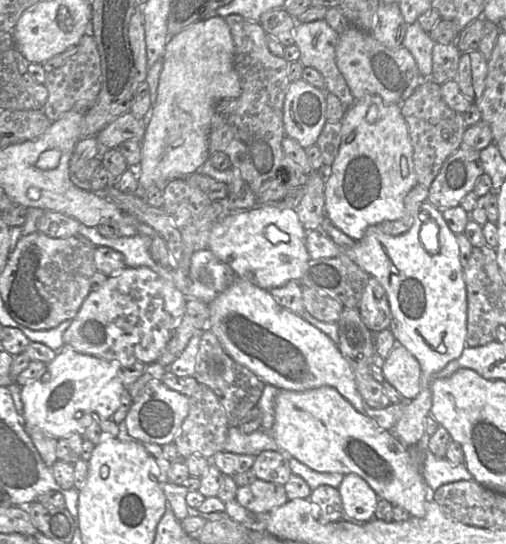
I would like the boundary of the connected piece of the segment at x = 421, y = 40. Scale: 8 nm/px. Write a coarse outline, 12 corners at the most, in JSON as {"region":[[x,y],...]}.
{"region":[[418,23],[407,26],[402,47],[423,78],[432,74],[435,42]]}

